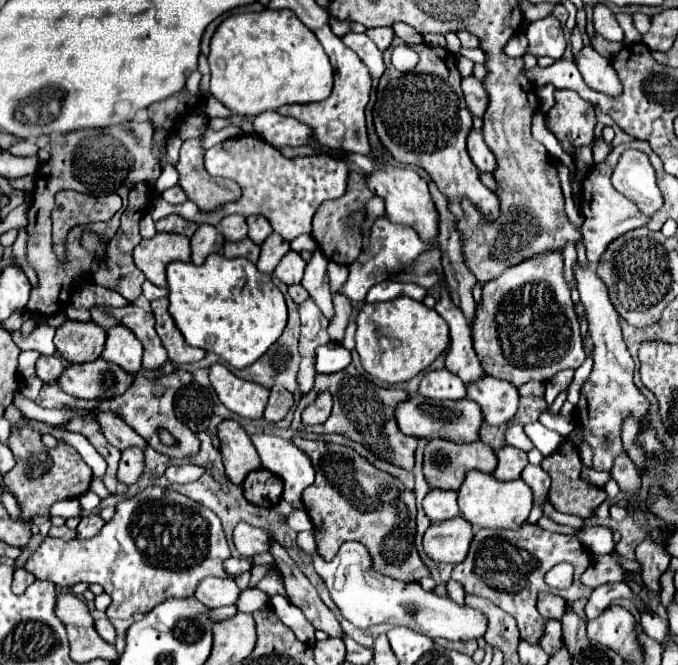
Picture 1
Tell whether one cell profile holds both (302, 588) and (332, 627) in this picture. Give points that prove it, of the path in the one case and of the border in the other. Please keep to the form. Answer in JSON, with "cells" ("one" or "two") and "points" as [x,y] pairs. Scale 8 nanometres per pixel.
{"cells":"one","points":[[317,604]]}

